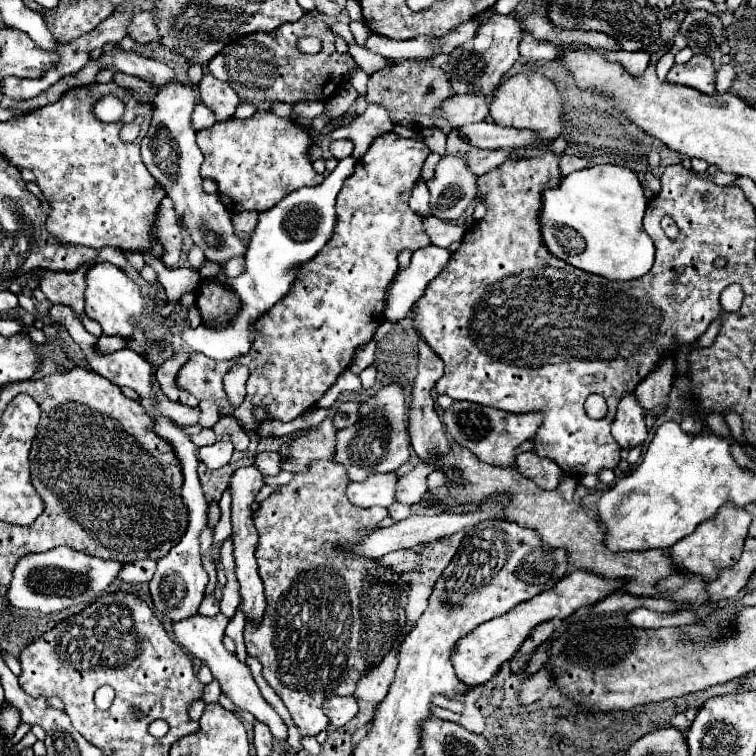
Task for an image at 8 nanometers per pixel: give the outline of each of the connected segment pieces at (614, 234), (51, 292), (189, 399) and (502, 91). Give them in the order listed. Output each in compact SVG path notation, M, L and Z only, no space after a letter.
M594 165L570 173L558 189L546 189L542 201L542 237L558 259L610 281L640 279L652 269L654 243L642 229L648 201L634 171L620 165Z
M90 259L82 263L82 267L78 267L76 271L42 271L40 277L40 291L46 295L46 299L50 303L60 303L60 305L68 305L80 319L80 323L84 325L84 329L88 333L92 333L94 337L102 335L100 323L96 323L94 319L86 317L84 313L84 275L86 269L90 267Z
M180 351L178 355L174 355L172 359L168 359L166 363L162 363L156 371L156 377L160 381L160 387L164 391L166 397L170 397L172 401L180 401L180 404L186 405L191 408L196 408L199 405L198 399L192 397L190 393L186 391L180 391L176 389L176 371L188 361L188 353L186 351Z
M536 71L518 73L500 83L498 91L494 91L494 99L490 103L490 117L496 125L516 127L516 129L530 129L538 133L538 145L548 147L554 139L562 133L562 97L554 83L550 83L544 75Z

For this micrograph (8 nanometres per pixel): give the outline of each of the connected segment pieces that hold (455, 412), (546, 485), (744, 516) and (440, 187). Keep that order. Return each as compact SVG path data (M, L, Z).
M452 401L452 405L444 409L444 425L448 429L448 435L456 443L468 447L480 461L496 467L514 465L516 447L526 439L530 439L534 431L540 427L540 423L542 423L542 415L538 415L538 411L526 415L514 415L470 401Z
M532 451L520 453L516 457L516 469L522 471L524 477L534 479L534 483L542 489L556 489L560 477L562 477L562 469L558 465L554 465L554 461L538 457Z
M724 503L718 513L712 519L706 519L692 535L686 539L680 539L672 549L670 555L678 567L688 569L690 573L700 573L704 575L704 581L710 583L714 577L718 577L718 571L724 567L734 565L734 561L740 559L744 539L748 537L748 527L750 527L750 513L746 509L736 507L734 503Z
M462 155L442 157L440 163L436 165L434 177L430 181L426 181L426 185L430 189L430 215L444 219L444 221L458 219L476 197L476 177L466 167L466 161Z

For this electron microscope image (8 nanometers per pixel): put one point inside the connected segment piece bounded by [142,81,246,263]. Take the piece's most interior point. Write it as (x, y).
(169, 150)

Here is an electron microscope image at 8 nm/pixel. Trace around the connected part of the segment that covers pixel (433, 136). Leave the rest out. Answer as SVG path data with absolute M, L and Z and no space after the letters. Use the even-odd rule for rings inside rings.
M434 127L422 129L420 135L422 135L422 141L426 141L426 145L432 153L438 153L438 155L446 153L446 135L440 129L434 129Z

